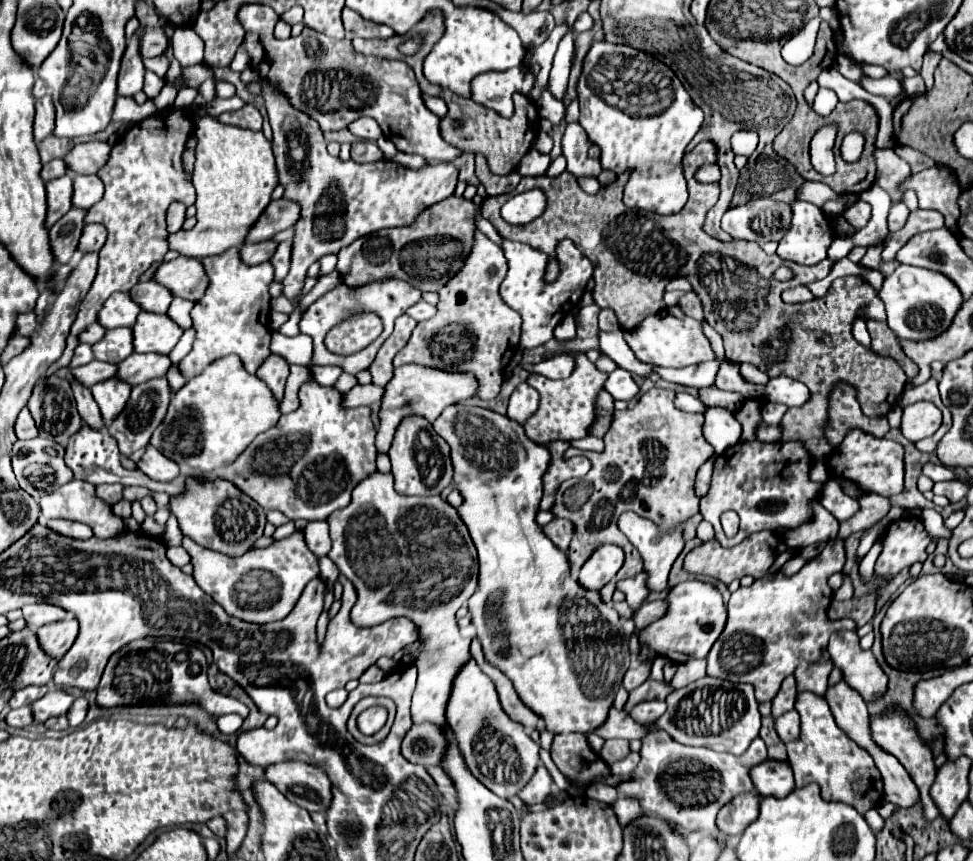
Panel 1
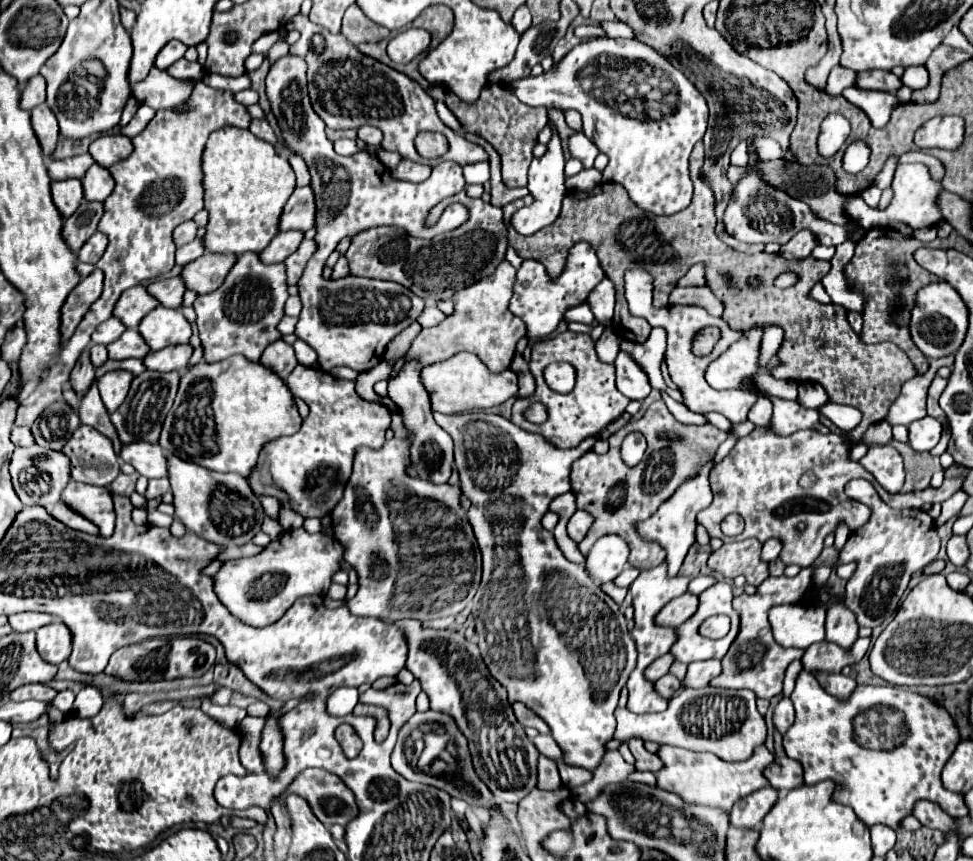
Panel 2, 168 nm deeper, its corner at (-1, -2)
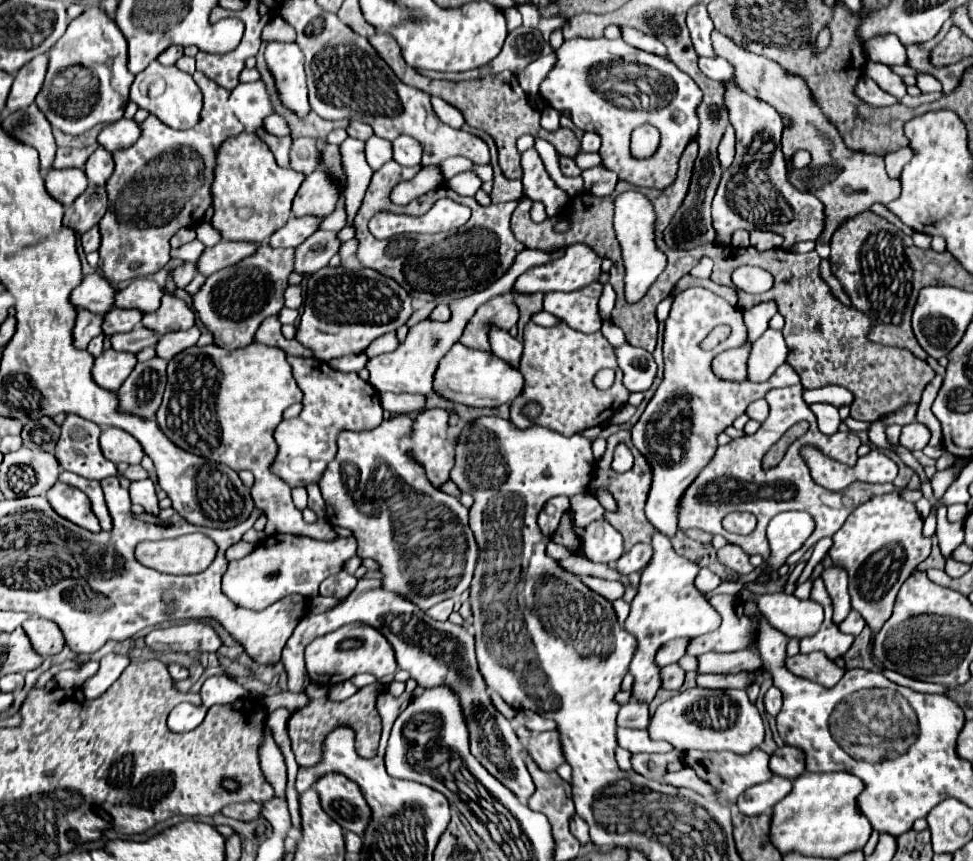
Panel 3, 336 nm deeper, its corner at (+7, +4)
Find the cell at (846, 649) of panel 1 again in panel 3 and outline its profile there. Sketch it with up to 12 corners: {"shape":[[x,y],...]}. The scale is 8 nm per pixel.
{"shape":[[841,565],[823,569],[825,587],[841,623],[851,611],[847,571]]}

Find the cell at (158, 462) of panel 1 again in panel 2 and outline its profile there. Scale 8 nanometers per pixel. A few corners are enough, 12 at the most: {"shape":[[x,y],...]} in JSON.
{"shape":[[135,441],[121,459],[147,479],[167,477],[159,445]]}

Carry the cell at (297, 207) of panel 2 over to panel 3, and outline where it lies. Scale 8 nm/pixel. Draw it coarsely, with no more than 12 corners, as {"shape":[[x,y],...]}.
{"shape":[[319,167],[299,187],[293,215],[327,217],[339,181]]}

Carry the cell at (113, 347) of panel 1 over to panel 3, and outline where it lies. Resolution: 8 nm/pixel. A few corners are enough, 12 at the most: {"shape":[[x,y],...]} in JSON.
{"shape":[[143,325],[111,337],[113,349],[139,353],[159,335]]}

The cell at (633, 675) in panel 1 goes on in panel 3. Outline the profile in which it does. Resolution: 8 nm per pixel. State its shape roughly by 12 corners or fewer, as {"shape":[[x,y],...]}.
{"shape":[[671,639],[657,651],[657,665],[677,663],[691,639]]}

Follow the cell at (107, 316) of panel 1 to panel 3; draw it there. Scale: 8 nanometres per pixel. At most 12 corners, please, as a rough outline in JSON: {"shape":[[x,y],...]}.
{"shape":[[135,279],[121,289],[115,305],[151,313],[163,289],[151,279]]}

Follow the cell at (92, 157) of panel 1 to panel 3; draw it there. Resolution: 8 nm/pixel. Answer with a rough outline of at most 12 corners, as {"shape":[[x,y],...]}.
{"shape":[[133,119],[109,123],[99,133],[99,145],[109,151],[131,147],[139,139]]}

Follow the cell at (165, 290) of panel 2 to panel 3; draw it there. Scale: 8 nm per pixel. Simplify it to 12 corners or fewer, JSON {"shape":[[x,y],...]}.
{"shape":[[183,263],[173,271],[177,287],[187,287],[197,263]]}

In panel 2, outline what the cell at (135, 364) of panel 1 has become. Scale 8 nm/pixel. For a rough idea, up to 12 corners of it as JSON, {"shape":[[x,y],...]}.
{"shape":[[169,345],[149,351],[143,365],[149,371],[175,371],[187,365],[193,349]]}

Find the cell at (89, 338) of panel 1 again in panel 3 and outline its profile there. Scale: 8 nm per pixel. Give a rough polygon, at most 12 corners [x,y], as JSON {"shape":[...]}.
{"shape":[[113,307],[103,321],[103,333],[127,333],[143,319],[137,309]]}

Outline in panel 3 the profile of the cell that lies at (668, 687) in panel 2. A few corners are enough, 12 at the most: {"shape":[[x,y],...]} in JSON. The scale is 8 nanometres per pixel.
{"shape":[[677,663],[661,669],[665,689],[679,689],[685,671]]}

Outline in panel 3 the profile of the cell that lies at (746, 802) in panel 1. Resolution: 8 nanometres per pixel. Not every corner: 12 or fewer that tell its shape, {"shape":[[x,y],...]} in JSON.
{"shape":[[773,775],[747,789],[737,807],[745,815],[773,809],[793,781]]}

